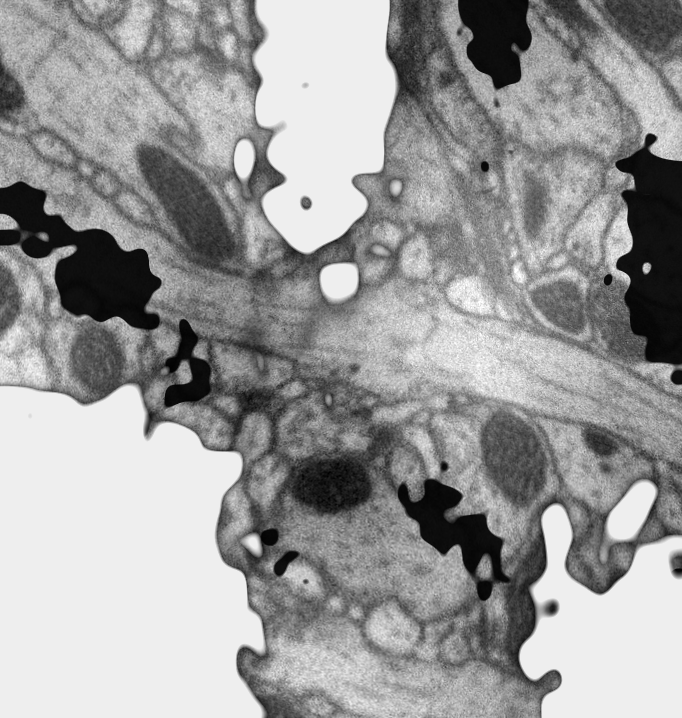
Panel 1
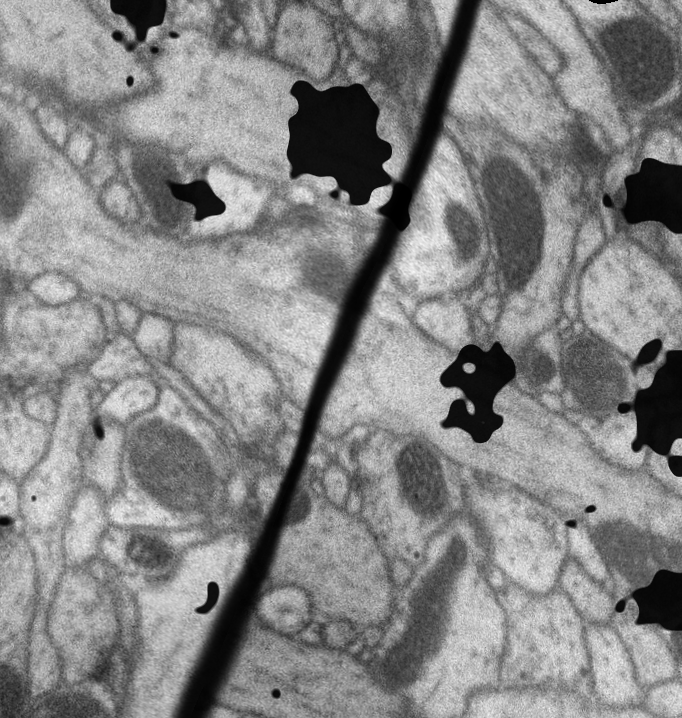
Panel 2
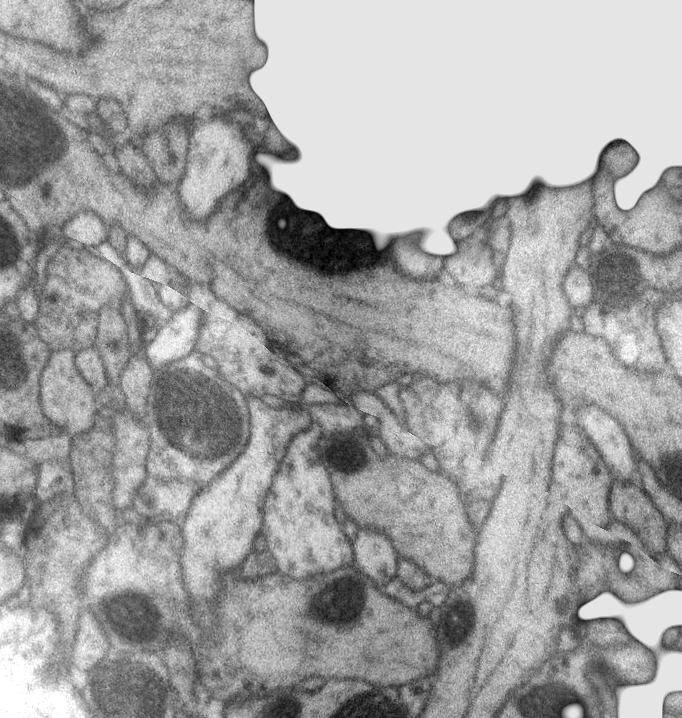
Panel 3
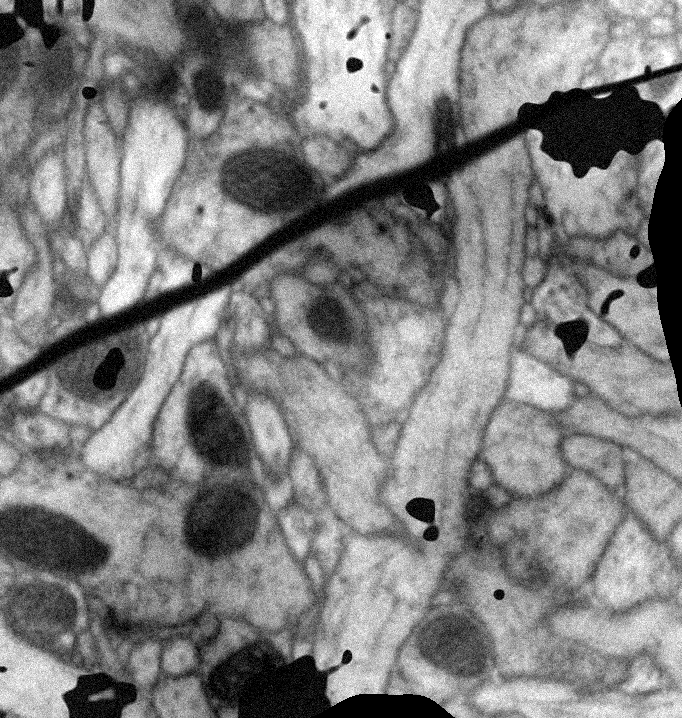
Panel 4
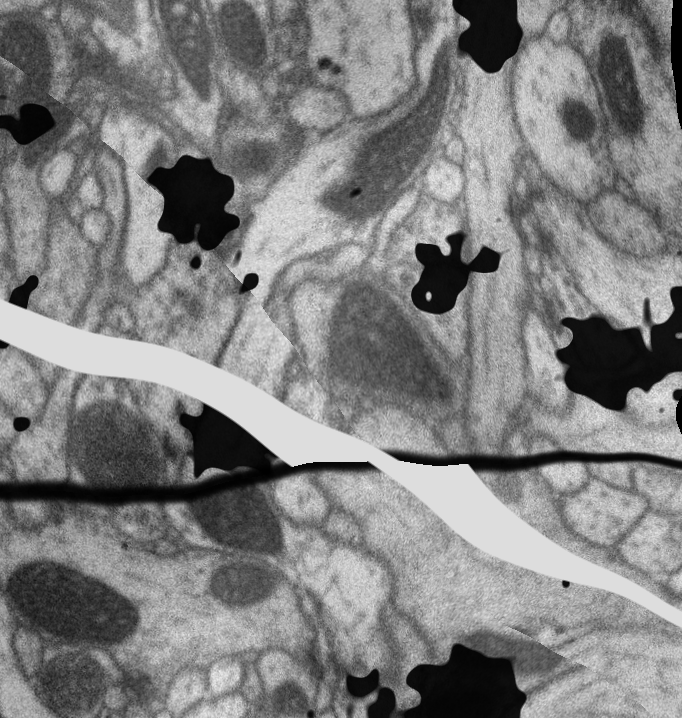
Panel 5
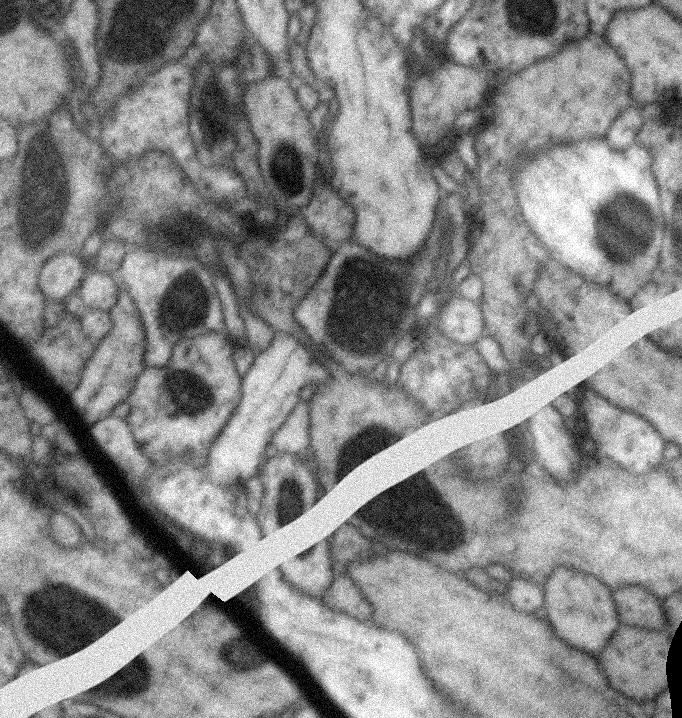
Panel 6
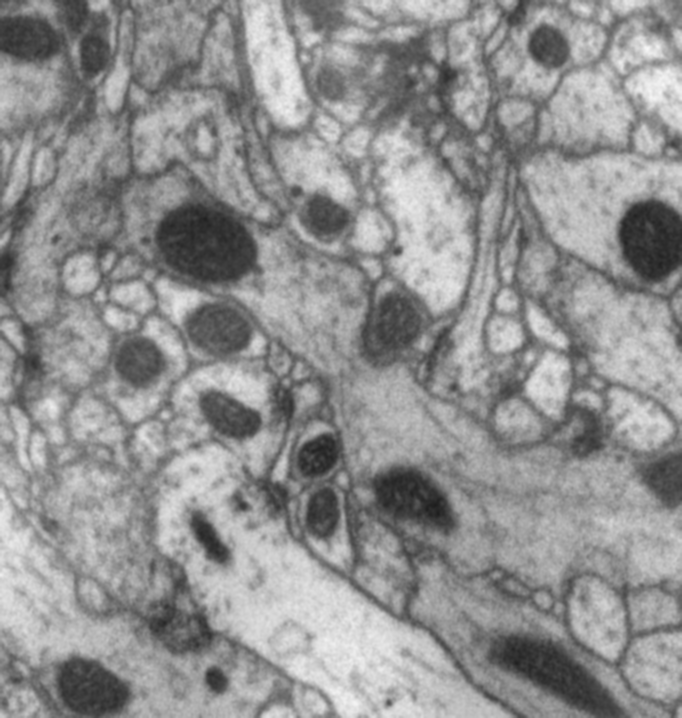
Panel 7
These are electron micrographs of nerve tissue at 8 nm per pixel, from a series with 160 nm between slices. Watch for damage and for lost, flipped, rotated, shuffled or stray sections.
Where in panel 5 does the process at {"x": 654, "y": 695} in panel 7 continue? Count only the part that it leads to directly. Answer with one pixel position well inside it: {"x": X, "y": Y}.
{"x": 599, "y": 512}

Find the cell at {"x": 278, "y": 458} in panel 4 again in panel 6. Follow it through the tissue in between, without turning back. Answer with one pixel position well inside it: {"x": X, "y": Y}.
{"x": 287, "y": 510}

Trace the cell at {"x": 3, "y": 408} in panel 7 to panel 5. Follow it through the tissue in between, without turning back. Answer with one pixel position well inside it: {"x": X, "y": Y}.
{"x": 1, "y": 427}

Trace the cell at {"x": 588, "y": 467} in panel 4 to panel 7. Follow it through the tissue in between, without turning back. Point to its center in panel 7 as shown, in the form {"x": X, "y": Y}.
{"x": 648, "y": 610}

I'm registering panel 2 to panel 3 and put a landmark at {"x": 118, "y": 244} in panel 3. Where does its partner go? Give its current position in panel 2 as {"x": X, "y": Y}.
{"x": 100, "y": 298}

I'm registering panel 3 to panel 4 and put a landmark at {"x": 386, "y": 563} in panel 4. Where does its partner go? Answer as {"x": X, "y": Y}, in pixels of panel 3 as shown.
{"x": 487, "y": 623}

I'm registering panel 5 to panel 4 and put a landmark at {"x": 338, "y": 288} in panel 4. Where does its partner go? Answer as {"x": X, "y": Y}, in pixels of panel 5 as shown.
{"x": 358, "y": 292}

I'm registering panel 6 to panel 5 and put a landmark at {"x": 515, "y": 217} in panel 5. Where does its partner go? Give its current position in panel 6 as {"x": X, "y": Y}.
{"x": 537, "y": 342}

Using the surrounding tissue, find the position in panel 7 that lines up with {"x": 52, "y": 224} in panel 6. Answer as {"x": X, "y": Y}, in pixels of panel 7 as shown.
{"x": 75, "y": 239}

